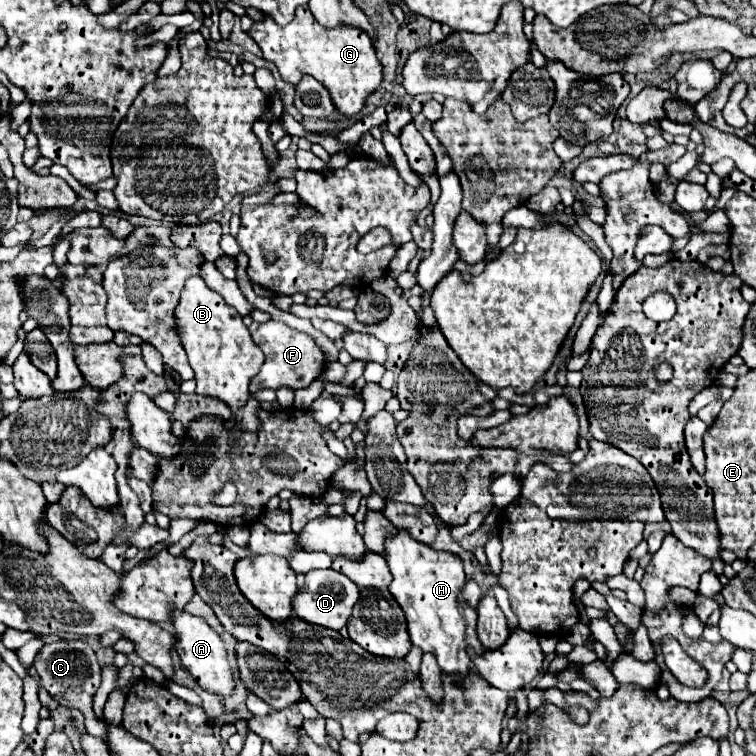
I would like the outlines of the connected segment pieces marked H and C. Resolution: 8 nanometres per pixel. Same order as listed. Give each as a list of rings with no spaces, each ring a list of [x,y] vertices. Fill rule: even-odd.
[[[404,530],[386,540],[384,556],[394,576],[388,590],[404,610],[412,644],[416,644],[422,652],[434,654],[440,670],[444,674],[456,674],[456,682],[462,686],[464,680],[476,672],[468,656],[468,648],[474,648],[474,652],[484,650],[476,636],[476,610],[462,594],[466,584],[462,560],[454,554],[438,552],[422,542],[416,542]]]
[[[58,640],[52,644],[46,644],[34,660],[34,668],[42,680],[44,690],[60,704],[66,708],[76,708],[84,714],[86,718],[86,730],[92,736],[104,738],[104,724],[94,718],[92,712],[92,696],[96,694],[100,686],[100,666],[96,662],[94,650],[82,642],[82,640]]]

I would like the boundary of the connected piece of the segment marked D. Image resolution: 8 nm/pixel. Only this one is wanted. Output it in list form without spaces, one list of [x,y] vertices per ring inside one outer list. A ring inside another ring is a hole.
[[[312,570],[306,574],[304,590],[300,590],[294,596],[292,604],[294,604],[294,612],[300,620],[314,624],[314,626],[340,630],[346,626],[358,598],[360,598],[360,588],[356,588],[356,584],[352,584],[352,580],[348,580],[344,574],[340,574],[336,570]]]

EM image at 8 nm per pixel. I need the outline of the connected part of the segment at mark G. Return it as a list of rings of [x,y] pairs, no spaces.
[[[308,4],[296,9],[296,16],[288,26],[278,26],[272,18],[264,22],[254,22],[250,36],[262,50],[262,58],[274,62],[280,76],[288,84],[298,84],[304,74],[314,76],[328,88],[330,98],[340,114],[352,118],[358,114],[372,92],[376,92],[384,80],[382,64],[376,58],[376,50],[366,32],[356,28],[320,28],[316,20],[312,20]]]

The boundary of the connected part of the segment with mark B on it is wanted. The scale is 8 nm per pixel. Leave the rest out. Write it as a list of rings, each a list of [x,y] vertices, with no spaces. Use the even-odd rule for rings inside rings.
[[[196,276],[186,280],[180,304],[176,306],[176,320],[188,362],[196,372],[196,394],[222,400],[238,420],[238,410],[246,406],[252,396],[250,380],[260,372],[260,364],[264,364],[264,354],[252,342],[242,316]]]

